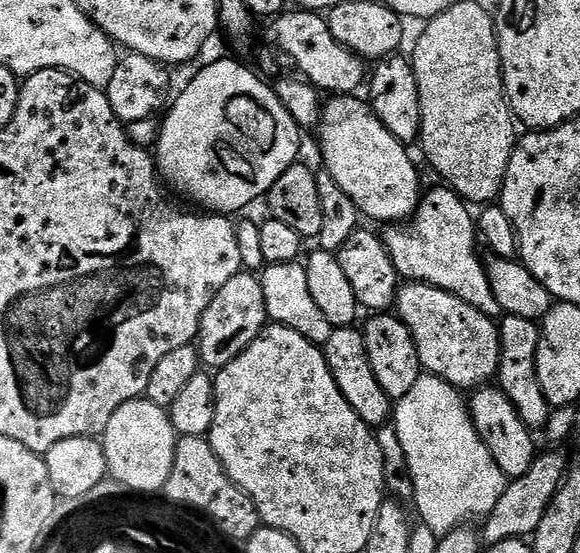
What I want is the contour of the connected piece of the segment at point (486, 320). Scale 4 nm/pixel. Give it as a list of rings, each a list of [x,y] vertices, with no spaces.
[[[406,282],[397,292],[395,311],[401,322],[407,325],[415,341],[419,361],[428,374],[437,375],[458,389],[480,389],[496,376],[501,360],[498,324],[490,316],[479,313],[479,309],[467,305],[467,301],[426,283]]]

